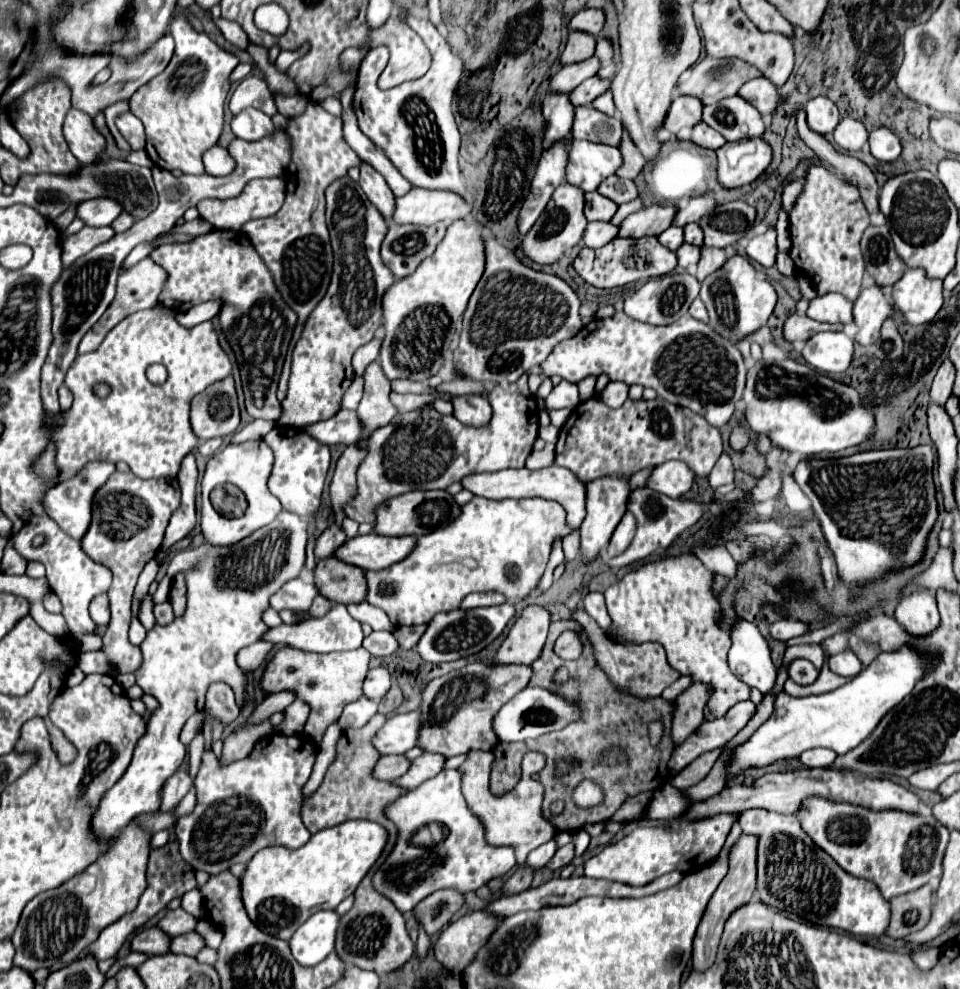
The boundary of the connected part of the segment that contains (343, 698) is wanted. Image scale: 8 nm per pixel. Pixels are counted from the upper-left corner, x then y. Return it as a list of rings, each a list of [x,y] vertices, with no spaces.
[[[284,646],[272,654],[268,660],[264,674],[260,678],[260,686],[266,694],[292,690],[298,700],[310,706],[310,718],[306,722],[306,736],[318,746],[326,728],[340,718],[344,706],[354,702],[362,694],[362,682],[368,674],[368,660],[370,652],[364,648],[352,652],[330,652],[330,654],[316,654],[308,650],[300,650],[294,646]]]

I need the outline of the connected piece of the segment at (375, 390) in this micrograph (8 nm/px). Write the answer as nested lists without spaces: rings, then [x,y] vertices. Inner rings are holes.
[[[372,362],[364,370],[364,398],[358,406],[358,416],[364,422],[364,436],[376,430],[378,426],[386,426],[396,414],[396,406],[388,400],[390,382],[384,378],[380,364]]]

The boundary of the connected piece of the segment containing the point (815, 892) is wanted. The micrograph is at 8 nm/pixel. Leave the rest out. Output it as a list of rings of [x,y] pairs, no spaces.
[[[746,810],[740,814],[740,826],[744,834],[758,838],[758,896],[764,904],[788,910],[808,920],[814,926],[840,928],[856,936],[882,936],[890,920],[890,904],[882,898],[876,884],[864,878],[854,878],[844,872],[822,848],[818,848],[812,838],[800,828],[796,816],[782,816],[768,810]]]

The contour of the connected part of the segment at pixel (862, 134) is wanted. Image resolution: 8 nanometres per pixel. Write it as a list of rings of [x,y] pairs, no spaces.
[[[844,118],[838,128],[834,130],[834,140],[838,142],[838,146],[842,150],[848,152],[856,152],[860,148],[866,146],[868,142],[868,130],[862,122],[854,120],[854,118]]]

